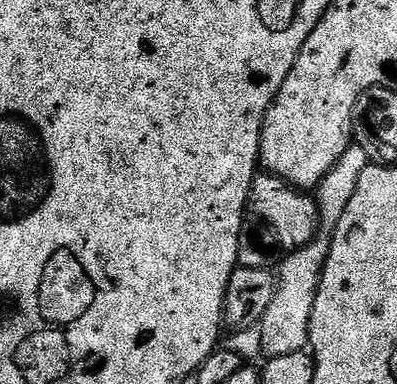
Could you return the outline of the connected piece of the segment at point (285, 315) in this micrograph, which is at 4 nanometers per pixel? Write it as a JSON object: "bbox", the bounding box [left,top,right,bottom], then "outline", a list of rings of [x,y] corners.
{"bbox":[260,144,371,358],"outline":[[[352,144],[344,152],[344,156],[336,160],[328,176],[324,176],[324,180],[317,186],[316,201],[322,217],[321,233],[304,248],[289,251],[277,267],[278,287],[272,296],[272,304],[268,312],[264,312],[260,323],[262,350],[266,358],[288,356],[291,352],[306,350],[309,342],[311,345],[312,323],[316,318],[318,304],[318,285],[324,264],[330,257],[331,235],[340,224],[340,216],[344,216],[352,196],[356,196],[356,184],[360,184],[360,175],[369,165],[371,161],[368,152],[364,152],[364,148],[360,148],[357,144]]]}

